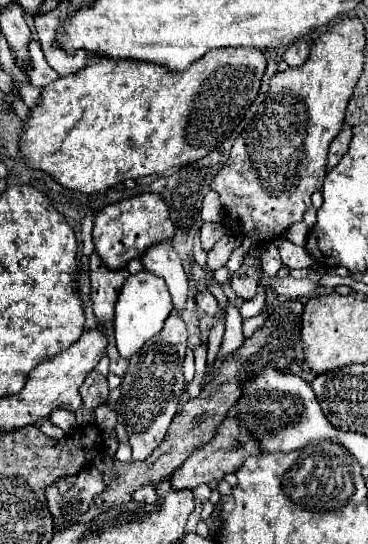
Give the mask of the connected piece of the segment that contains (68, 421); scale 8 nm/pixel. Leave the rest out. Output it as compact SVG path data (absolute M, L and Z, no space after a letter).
M57 409L57 411L53 411L51 417L49 417L49 421L51 421L53 425L61 427L65 433L69 433L69 431L73 431L73 429L77 427L77 423L75 423L75 413L73 413L73 411L67 411L67 409Z

